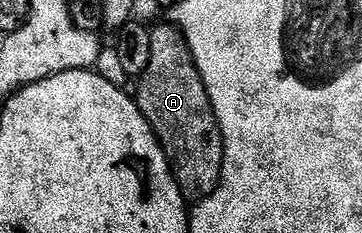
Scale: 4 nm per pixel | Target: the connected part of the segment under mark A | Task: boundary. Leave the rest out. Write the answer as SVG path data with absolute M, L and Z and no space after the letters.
M171 22L150 31L150 66L139 77L136 104L164 147L174 178L185 200L205 200L220 184L224 165L224 139L214 106L184 33Z

